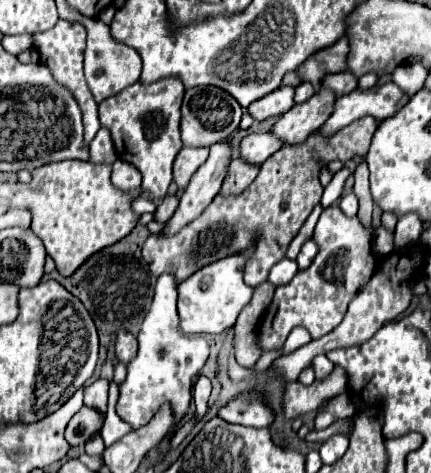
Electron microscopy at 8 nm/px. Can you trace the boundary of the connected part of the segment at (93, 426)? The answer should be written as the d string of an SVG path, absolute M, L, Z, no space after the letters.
M82 406L68 422L64 438L70 442L70 446L86 444L94 434L98 434L102 430L102 424L104 424L102 412L98 412L96 408L90 408L90 406Z

